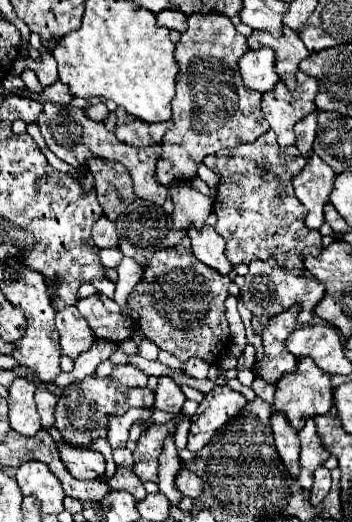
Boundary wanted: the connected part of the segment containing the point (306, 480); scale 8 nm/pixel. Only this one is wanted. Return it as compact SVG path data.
M306 420L304 428L298 432L300 442L302 442L302 452L300 452L300 476L298 476L298 484L304 490L310 490L312 486L312 474L318 466L324 464L324 460L328 460L328 452L326 448L322 448L320 444L320 436L316 432L314 420Z

